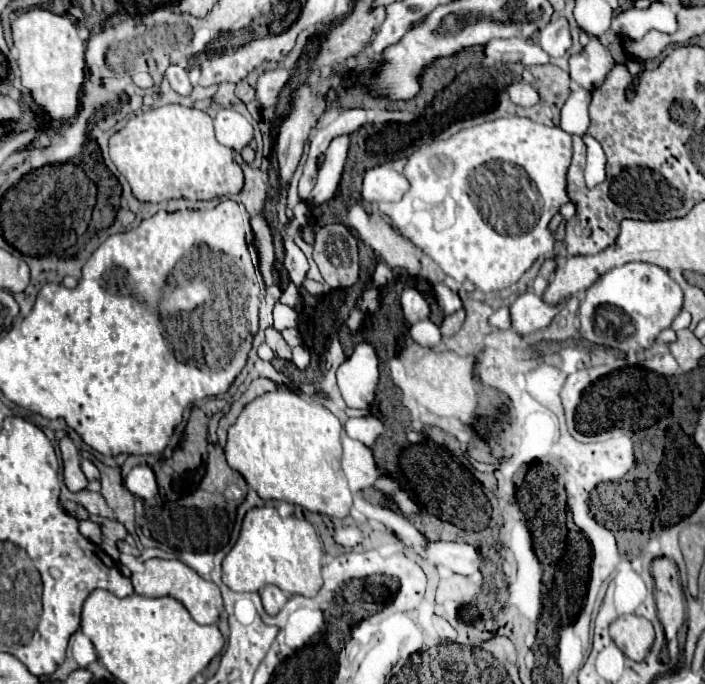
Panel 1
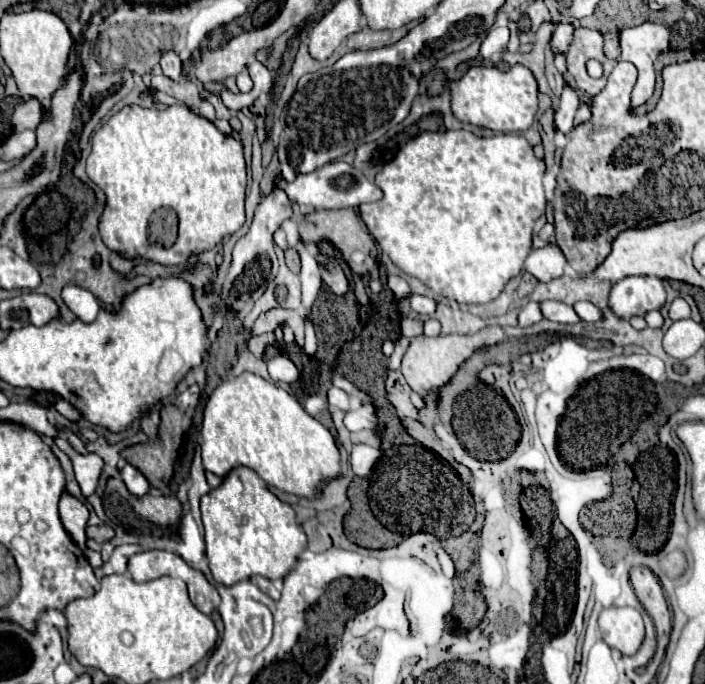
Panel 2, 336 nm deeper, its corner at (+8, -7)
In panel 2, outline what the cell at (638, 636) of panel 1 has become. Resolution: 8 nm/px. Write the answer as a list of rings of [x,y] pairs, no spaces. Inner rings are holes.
[[[632,607],[602,609],[598,617],[598,627],[602,639],[624,655],[634,655],[644,641],[642,615]]]

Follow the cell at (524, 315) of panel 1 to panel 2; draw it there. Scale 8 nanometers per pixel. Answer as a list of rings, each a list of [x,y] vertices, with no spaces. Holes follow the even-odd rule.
[[[542,301],[542,313],[550,321],[558,323],[580,323],[580,317],[576,315],[572,305],[560,303],[560,301]]]

